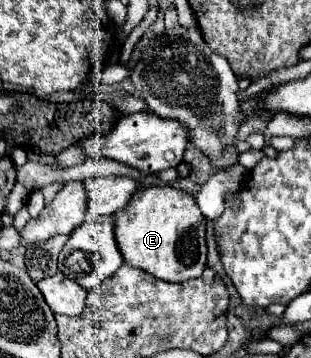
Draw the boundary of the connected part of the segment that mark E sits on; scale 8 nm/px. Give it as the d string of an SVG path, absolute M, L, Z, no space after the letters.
M139 186L129 208L115 214L115 238L127 264L165 282L187 282L201 276L207 264L205 224L191 194L173 186Z

